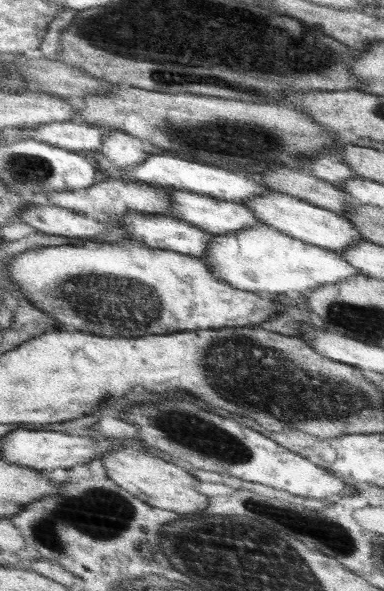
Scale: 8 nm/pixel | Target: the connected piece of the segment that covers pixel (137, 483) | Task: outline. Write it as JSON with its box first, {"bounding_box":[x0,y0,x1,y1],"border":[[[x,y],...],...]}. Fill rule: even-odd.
{"bounding_box":[100,448,208,514],"border":[[[118,448],[102,454],[100,458],[107,478],[114,481],[124,490],[144,498],[144,502],[152,502],[152,506],[160,506],[164,510],[176,510],[180,514],[202,514],[208,508],[208,496],[196,492],[196,478],[178,468],[175,463],[156,458],[148,452],[134,448]]]}

